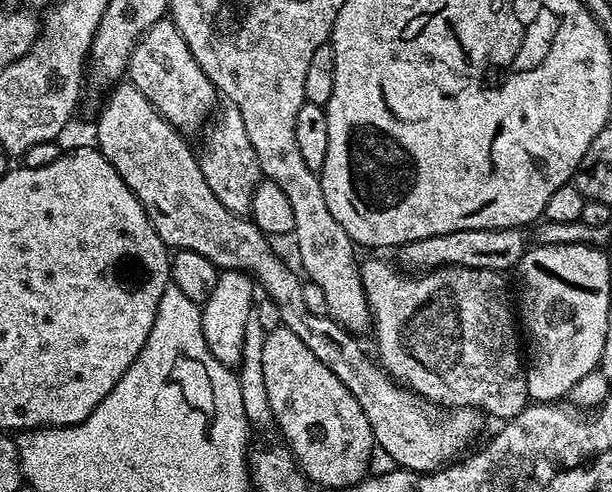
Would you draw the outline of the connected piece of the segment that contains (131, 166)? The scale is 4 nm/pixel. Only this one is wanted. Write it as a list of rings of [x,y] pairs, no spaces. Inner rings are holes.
[[[122,80],[108,91],[105,103],[101,106],[101,115],[97,118],[97,142],[96,149],[109,163],[115,172],[135,192],[135,196],[143,204],[145,213],[148,214],[159,240],[165,242],[166,247],[174,251],[190,250],[199,252],[199,256],[207,256],[211,264],[217,267],[218,271],[240,270],[251,277],[258,287],[263,288],[264,296],[270,297],[279,308],[281,317],[280,325],[286,326],[307,348],[311,348],[315,358],[322,364],[327,364],[335,376],[339,376],[339,384],[359,400],[359,408],[363,408],[363,416],[367,416],[367,424],[371,424],[373,429],[373,441],[390,458],[390,463],[396,464],[402,470],[420,470],[428,472],[430,470],[439,470],[442,466],[452,463],[462,452],[468,451],[469,445],[473,442],[473,437],[481,430],[481,414],[477,410],[472,410],[469,404],[453,404],[450,410],[437,411],[432,401],[423,400],[422,395],[416,392],[410,392],[402,385],[399,385],[390,375],[386,374],[384,369],[371,357],[367,351],[361,347],[362,339],[358,335],[352,334],[343,327],[334,318],[328,314],[316,314],[307,308],[303,300],[302,279],[298,271],[288,266],[279,255],[273,251],[270,239],[257,225],[248,217],[240,214],[233,214],[223,204],[219,204],[215,192],[207,185],[207,180],[203,180],[203,172],[198,155],[193,154],[189,147],[190,139],[176,130],[165,119],[159,111],[135,88],[133,83],[128,80]]]

